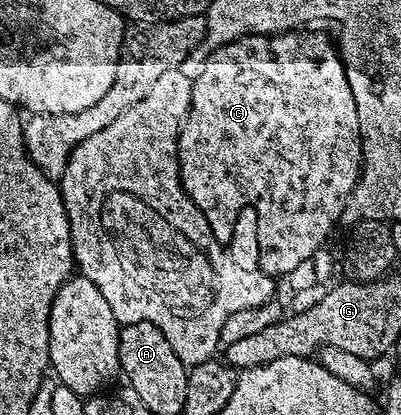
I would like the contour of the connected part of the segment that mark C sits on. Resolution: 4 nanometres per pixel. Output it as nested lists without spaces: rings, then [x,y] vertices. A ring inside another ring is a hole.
[[[282,31],[280,35],[244,35],[227,45],[214,46],[214,51],[205,59],[205,64],[192,76],[191,103],[189,115],[181,126],[181,136],[177,139],[177,164],[181,174],[181,184],[195,201],[195,205],[207,217],[207,225],[215,237],[228,241],[233,235],[233,226],[237,223],[241,211],[253,207],[257,218],[257,260],[256,266],[265,275],[280,277],[297,271],[305,262],[312,260],[322,250],[325,238],[333,231],[333,226],[345,214],[345,203],[349,195],[357,188],[357,178],[363,165],[363,153],[359,149],[359,117],[355,109],[355,97],[351,97],[351,85],[347,85],[347,73],[338,48],[323,31]]]

